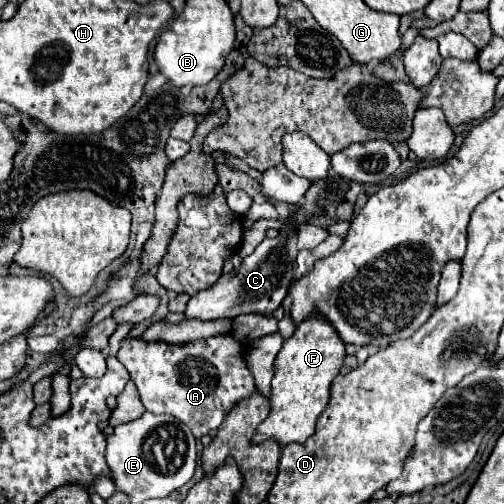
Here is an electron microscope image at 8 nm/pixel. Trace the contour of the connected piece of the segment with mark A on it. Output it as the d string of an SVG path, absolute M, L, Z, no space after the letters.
M232 334L210 336L186 344L170 344L162 340L146 342L140 336L126 336L118 352L118 360L130 372L140 400L148 412L172 414L180 418L196 438L216 430L224 416L256 390L254 376L246 366L246 344L238 344Z

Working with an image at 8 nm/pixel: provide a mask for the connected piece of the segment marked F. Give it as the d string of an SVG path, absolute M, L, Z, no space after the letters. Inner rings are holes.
M306 318L304 322L300 322L294 334L284 340L280 352L274 358L270 414L258 426L252 444L260 444L264 440L276 440L280 446L306 442L308 436L314 434L316 420L330 400L330 384L334 376L338 376L344 356L344 342L326 320Z

